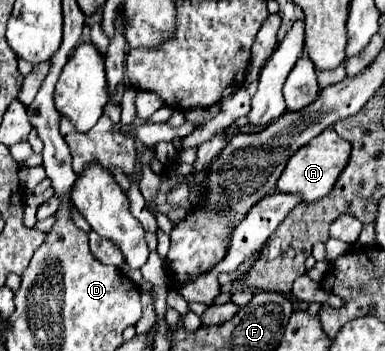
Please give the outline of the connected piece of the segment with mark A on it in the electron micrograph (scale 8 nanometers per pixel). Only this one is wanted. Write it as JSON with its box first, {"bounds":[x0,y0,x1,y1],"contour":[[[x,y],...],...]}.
{"bounds":[276,128,350,202],"contour":[[[328,128],[320,136],[310,140],[306,146],[302,146],[288,160],[276,188],[278,188],[278,192],[300,194],[304,198],[304,202],[316,202],[322,196],[330,194],[338,176],[342,174],[342,168],[348,164],[348,158],[350,158],[350,144],[346,140],[342,140],[332,128]]]}

